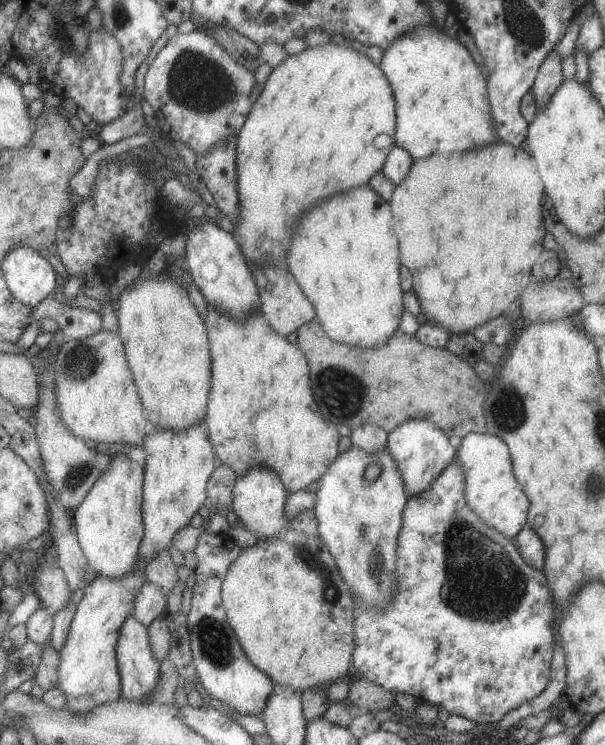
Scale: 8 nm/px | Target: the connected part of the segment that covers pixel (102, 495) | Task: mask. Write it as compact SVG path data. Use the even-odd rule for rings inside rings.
M121 453L112 456L107 472L95 483L85 500L72 512L77 538L97 575L119 580L139 564L140 544L145 536L143 520L144 470Z

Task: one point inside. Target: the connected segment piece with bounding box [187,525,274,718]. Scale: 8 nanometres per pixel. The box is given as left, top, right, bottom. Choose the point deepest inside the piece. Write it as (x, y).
(222, 668)

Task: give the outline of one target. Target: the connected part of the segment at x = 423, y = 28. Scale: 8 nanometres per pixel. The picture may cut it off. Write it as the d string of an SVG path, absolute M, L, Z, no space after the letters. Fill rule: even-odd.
M436 24L418 25L397 37L383 52L379 66L390 82L396 102L397 128L393 137L394 144L408 150L413 160L430 156L432 150L444 154L454 150L472 150L492 144L497 138L496 128L491 120L488 82L481 68L460 40L450 38L446 32L436 27Z

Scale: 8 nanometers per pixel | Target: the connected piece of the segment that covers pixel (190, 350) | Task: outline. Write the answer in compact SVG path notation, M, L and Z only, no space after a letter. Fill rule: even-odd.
M158 274L157 276L150 276L146 278L146 280L140 280L140 282L130 285L118 298L119 309L116 315L119 323L119 336L125 349L125 354L128 359L127 362L136 387L138 388L141 402L145 407L146 414L148 414L150 425L162 429L171 429L172 431L182 431L204 420L206 417L212 381L211 351L205 320L198 314L198 310L196 310L192 300L190 300L191 296L188 291L174 278L174 274L170 277L171 278L166 278L166 276L159 276Z

